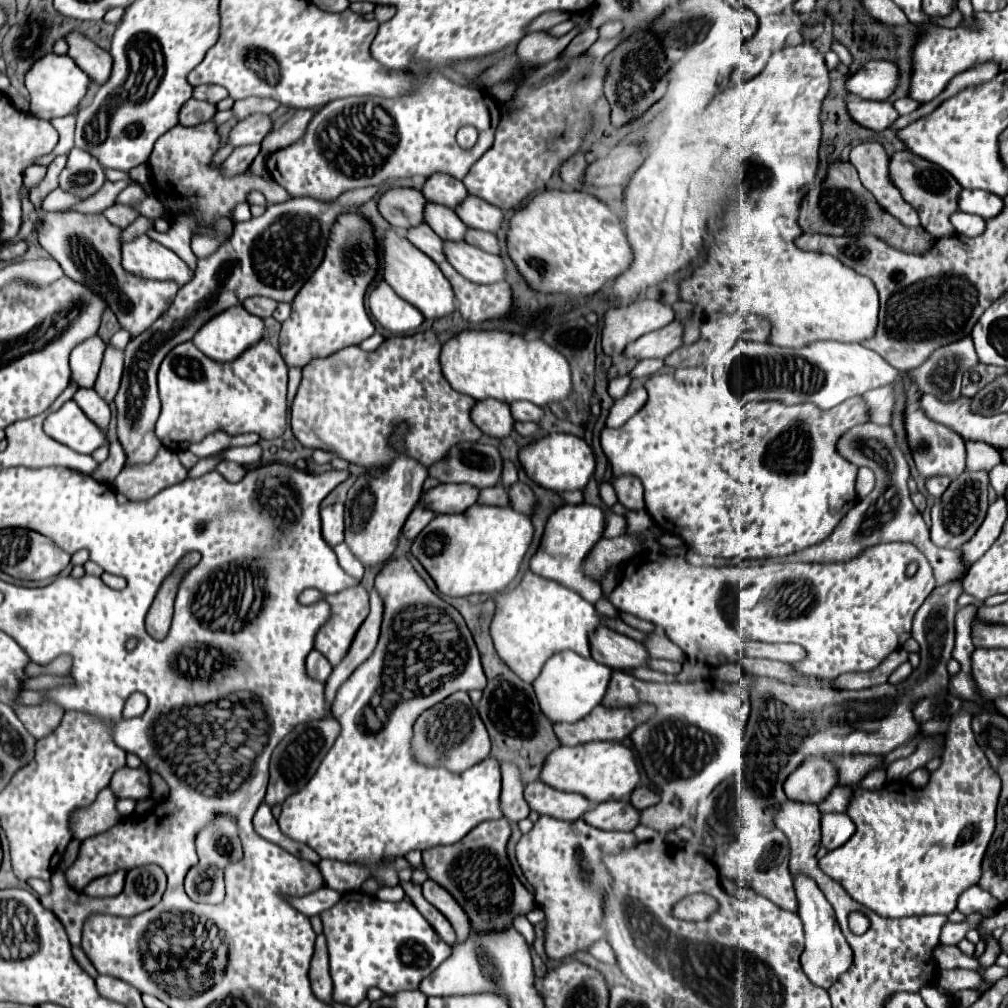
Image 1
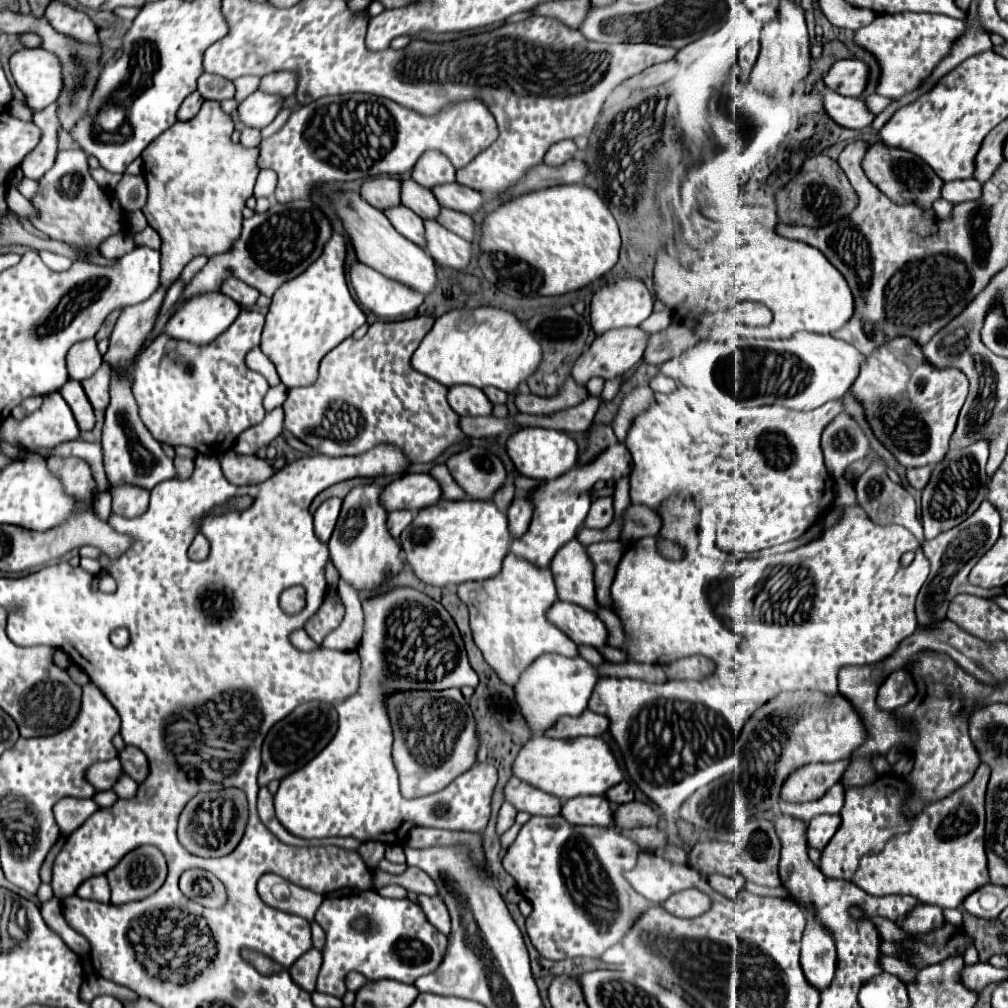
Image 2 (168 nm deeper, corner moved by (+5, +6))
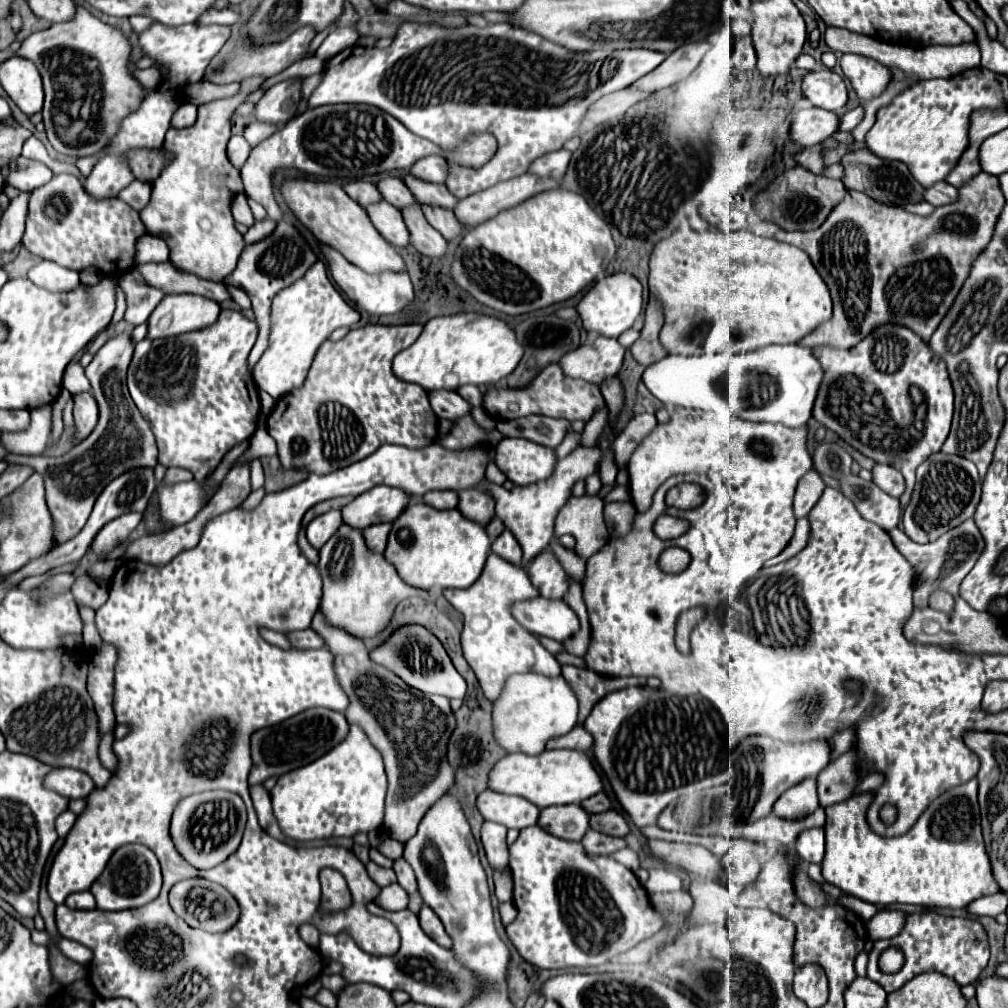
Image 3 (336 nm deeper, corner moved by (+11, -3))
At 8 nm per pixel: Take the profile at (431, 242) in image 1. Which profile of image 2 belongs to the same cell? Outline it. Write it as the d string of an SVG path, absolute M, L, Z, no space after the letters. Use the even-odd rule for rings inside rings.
M393 206L393 210L383 210L383 214L389 218L389 222L393 224L393 228L405 236L407 240L415 242L415 244L423 244L425 242L425 228L423 228L423 220L409 208L401 206Z

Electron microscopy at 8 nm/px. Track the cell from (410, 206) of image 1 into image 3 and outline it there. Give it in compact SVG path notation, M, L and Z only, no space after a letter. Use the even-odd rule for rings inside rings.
M351 181L343 189L361 207L369 207L369 205L379 203L383 199L381 193L379 193L379 189L377 189L377 185L375 183L369 183L369 181Z

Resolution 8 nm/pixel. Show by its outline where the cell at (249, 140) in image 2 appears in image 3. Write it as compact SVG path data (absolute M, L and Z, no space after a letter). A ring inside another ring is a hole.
M253 121L253 123L245 129L243 137L247 139L247 143L249 143L251 147L255 147L255 145L259 145L263 139L267 139L269 135L273 135L275 129L277 129L277 125L269 125L269 123Z

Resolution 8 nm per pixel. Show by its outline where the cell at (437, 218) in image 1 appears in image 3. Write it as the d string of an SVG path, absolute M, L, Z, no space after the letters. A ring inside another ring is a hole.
M385 177L385 179L381 179L381 181L377 183L377 187L379 187L383 199L385 199L387 203L391 203L393 207L397 207L397 209L405 209L405 207L417 205L415 195L413 195L413 193L409 191L409 187L407 187L401 179L397 179L397 177Z

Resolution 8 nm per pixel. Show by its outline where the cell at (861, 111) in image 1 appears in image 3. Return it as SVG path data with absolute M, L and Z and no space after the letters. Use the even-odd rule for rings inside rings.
M809 107L791 115L791 139L803 147L821 145L839 131L839 117L833 111Z

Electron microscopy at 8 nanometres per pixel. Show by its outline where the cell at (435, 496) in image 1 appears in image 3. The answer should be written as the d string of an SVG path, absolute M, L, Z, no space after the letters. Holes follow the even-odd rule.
M379 485L361 493L347 507L343 507L343 519L363 529L375 523L393 523L411 505L411 501L413 497L409 493Z

